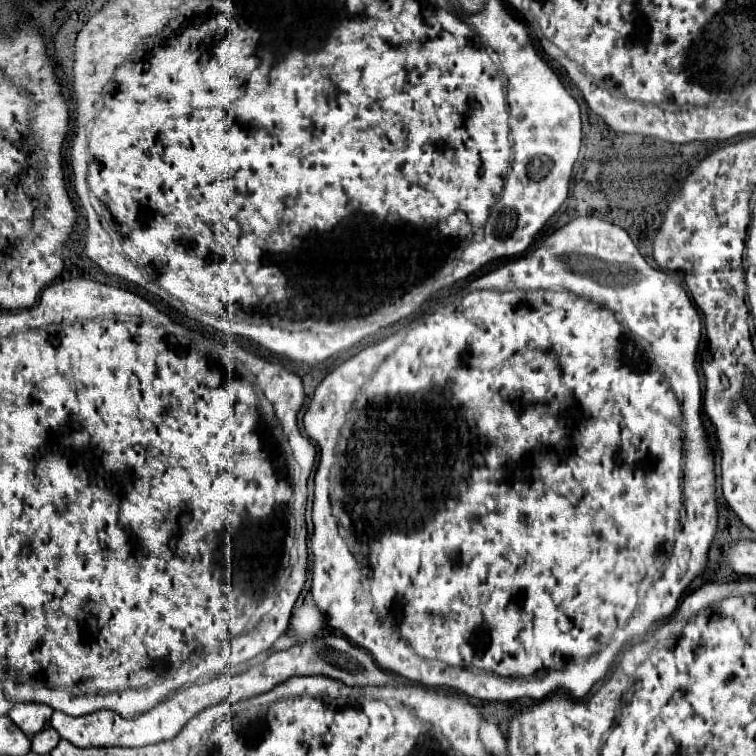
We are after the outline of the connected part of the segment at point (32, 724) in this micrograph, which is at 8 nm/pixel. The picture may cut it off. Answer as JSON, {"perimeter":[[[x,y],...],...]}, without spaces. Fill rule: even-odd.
{"perimeter":[[[17,703],[9,711],[11,721],[17,727],[21,727],[23,733],[29,733],[27,737],[33,737],[33,733],[39,733],[41,729],[45,729],[45,725],[49,725],[51,715],[53,715],[53,709],[41,703]]]}

